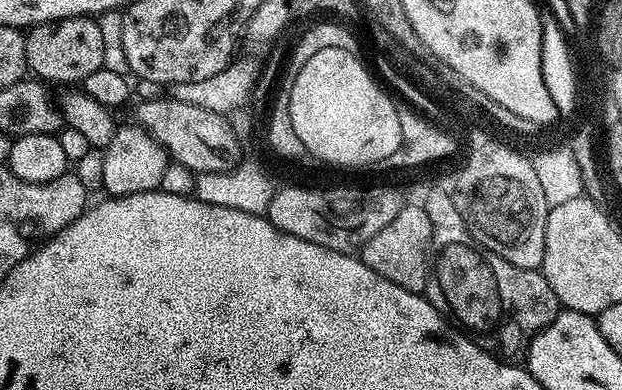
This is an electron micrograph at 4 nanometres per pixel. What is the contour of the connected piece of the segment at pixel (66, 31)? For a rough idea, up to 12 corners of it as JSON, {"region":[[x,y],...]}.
{"region":[[93,16],[33,26],[26,67],[74,87],[104,67]]}

